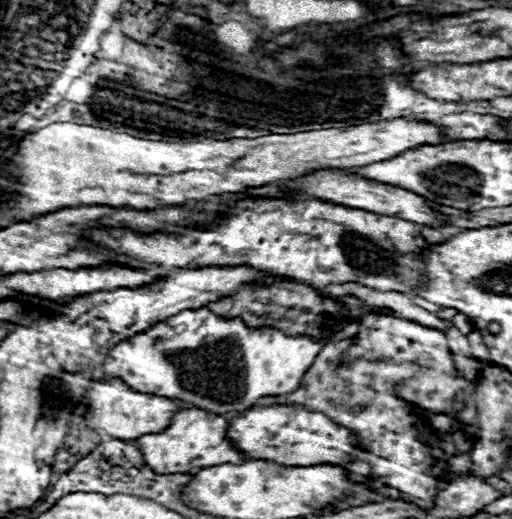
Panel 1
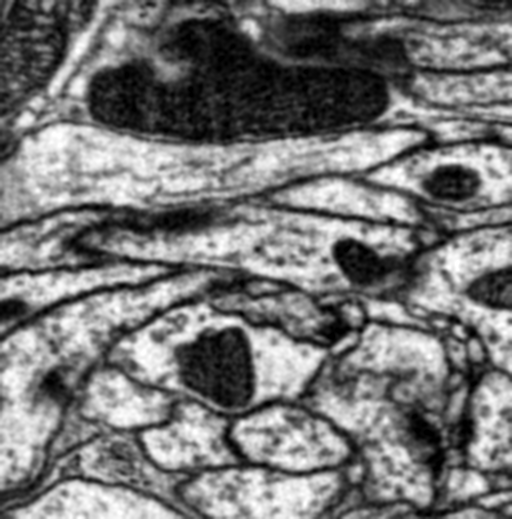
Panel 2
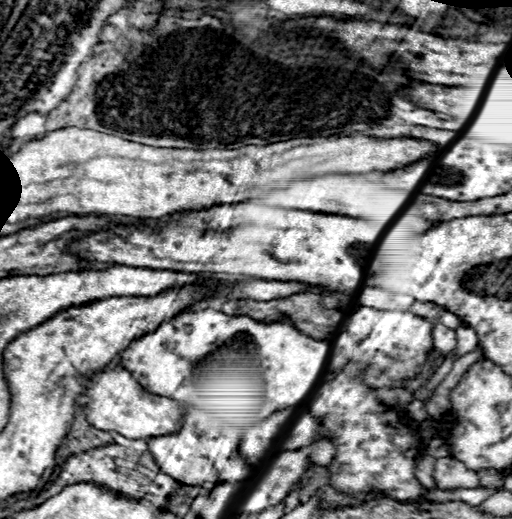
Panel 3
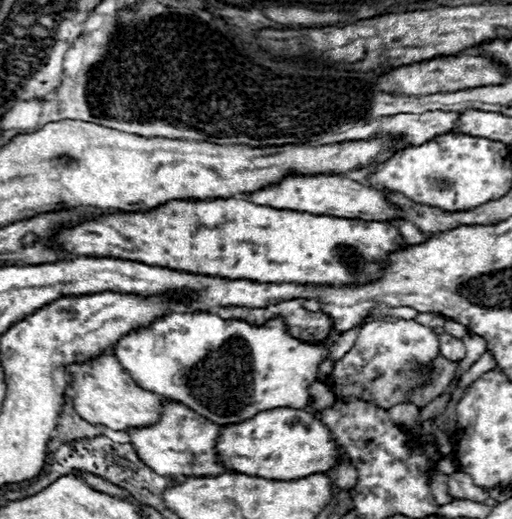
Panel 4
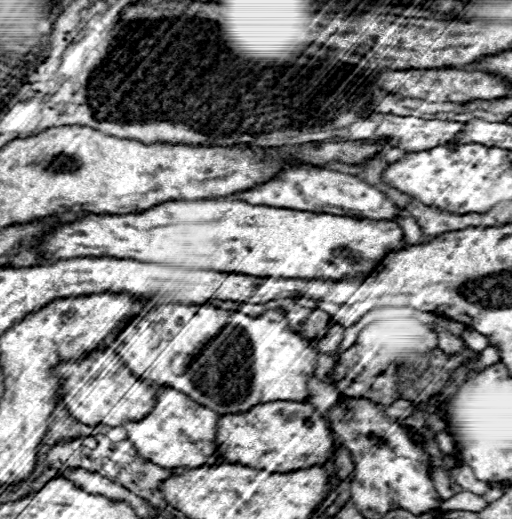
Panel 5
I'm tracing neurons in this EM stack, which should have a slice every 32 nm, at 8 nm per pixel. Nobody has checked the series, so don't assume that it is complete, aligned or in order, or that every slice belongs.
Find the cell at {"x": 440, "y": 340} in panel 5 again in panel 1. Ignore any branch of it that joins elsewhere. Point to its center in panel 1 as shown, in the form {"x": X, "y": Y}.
{"x": 469, "y": 366}

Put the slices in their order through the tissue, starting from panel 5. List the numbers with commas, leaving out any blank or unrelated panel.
5, 4, 3, 2, 1

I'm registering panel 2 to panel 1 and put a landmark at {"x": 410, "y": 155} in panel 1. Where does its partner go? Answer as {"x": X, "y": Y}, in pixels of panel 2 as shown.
{"x": 409, "y": 159}

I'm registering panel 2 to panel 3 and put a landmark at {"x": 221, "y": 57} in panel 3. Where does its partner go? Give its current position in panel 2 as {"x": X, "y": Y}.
{"x": 221, "y": 50}

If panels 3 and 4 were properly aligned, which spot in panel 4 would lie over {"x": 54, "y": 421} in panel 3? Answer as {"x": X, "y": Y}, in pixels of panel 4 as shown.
{"x": 48, "y": 412}

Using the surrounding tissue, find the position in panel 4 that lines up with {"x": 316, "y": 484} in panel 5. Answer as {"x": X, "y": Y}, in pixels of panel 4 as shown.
{"x": 315, "y": 490}

